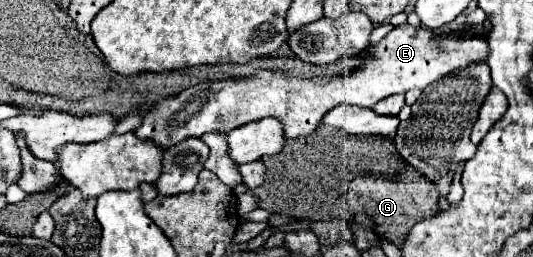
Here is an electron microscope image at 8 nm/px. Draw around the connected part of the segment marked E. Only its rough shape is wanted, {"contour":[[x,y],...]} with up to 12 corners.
{"contour":[[404,22],[336,78],[258,70],[162,100],[134,130],[170,148],[278,118],[286,138],[336,104],[372,108],[484,62],[484,38]]}

